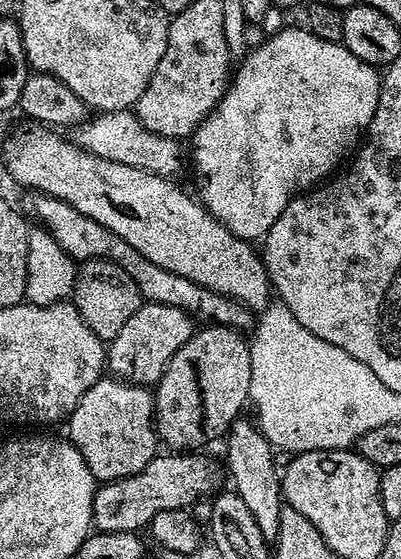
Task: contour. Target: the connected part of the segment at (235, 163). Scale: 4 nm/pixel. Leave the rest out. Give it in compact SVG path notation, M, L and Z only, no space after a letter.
M298 28L280 29L272 38L270 36L264 37L248 53L247 57L238 63L228 88L223 93L222 100L215 106L215 111L196 128L194 134L189 139L190 145L196 146L195 158L199 161L200 172L203 173L203 179L199 182L200 195L198 194L203 207L217 221L225 224L225 228L229 228L229 232L233 232L238 238L248 240L262 240L266 238L269 228L273 228L277 216L281 216L281 212L285 212L285 208L291 203L292 198L296 197L300 192L310 191L312 187L322 183L328 175L338 171L344 165L348 155L360 145L361 136L366 135L367 129L371 127L373 112L377 112L377 100L379 99L380 71L374 66L365 64L365 60L357 60L357 56L353 56L353 52L349 52L349 48L345 48L342 42L317 40L317 36L313 36L309 32Z

